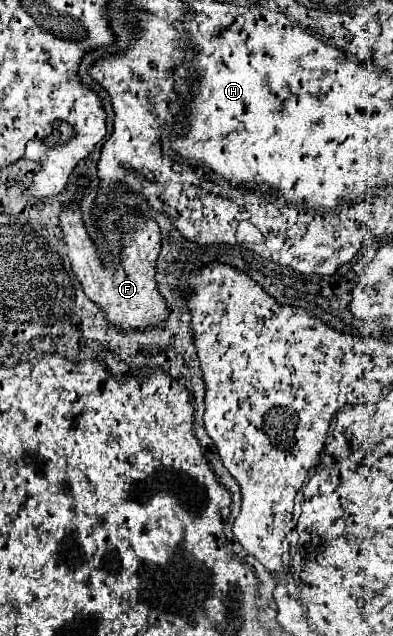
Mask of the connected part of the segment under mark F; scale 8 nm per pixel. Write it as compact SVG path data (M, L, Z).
M72 203L66 211L62 211L60 227L68 247L68 259L72 263L72 271L76 273L90 301L96 301L96 305L106 313L106 321L110 325L118 327L122 333L128 333L128 331L156 327L162 321L166 321L170 309L156 285L156 259L160 253L160 229L156 221L140 219L136 215L122 217L122 229L126 231L126 235L122 241L124 251L120 255L120 267L116 269L104 267L100 263L96 247L82 225L82 215L76 203Z

